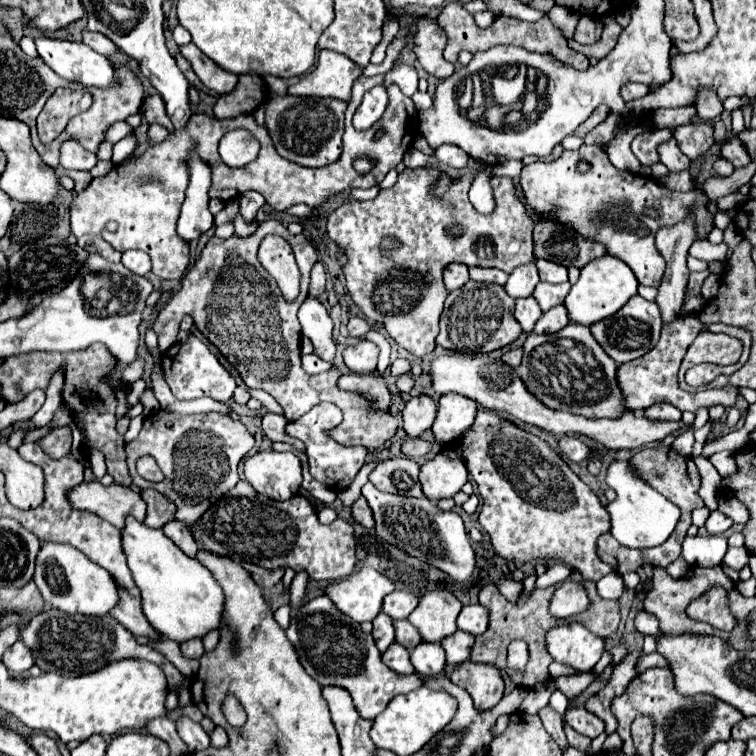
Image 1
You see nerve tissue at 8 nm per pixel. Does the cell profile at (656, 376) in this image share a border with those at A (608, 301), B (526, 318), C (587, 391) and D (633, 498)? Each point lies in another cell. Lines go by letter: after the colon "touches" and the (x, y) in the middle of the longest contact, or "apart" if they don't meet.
A: apart
B: apart
C: touches (623, 397)
D: apart

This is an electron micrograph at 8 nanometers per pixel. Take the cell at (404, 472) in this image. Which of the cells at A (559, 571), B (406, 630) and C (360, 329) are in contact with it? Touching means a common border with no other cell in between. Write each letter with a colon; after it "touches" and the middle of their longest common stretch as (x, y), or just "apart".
A: apart
B: apart
C: apart

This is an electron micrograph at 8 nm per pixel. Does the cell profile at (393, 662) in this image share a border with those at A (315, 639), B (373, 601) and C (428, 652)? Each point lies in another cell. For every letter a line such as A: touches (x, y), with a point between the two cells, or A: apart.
A: touches (392, 669)
B: apart
C: touches (411, 662)

